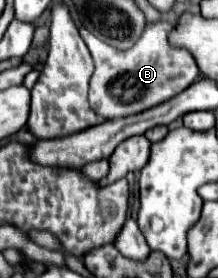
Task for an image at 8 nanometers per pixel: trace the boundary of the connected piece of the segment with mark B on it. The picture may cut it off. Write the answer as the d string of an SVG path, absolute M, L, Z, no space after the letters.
M172 21L146 25L140 41L136 41L136 45L126 51L104 45L90 31L80 29L80 35L94 59L94 75L90 79L90 107L98 115L106 119L136 115L176 97L180 91L188 89L194 83L194 79L198 77L198 65L188 51L174 49L168 43L172 27Z

